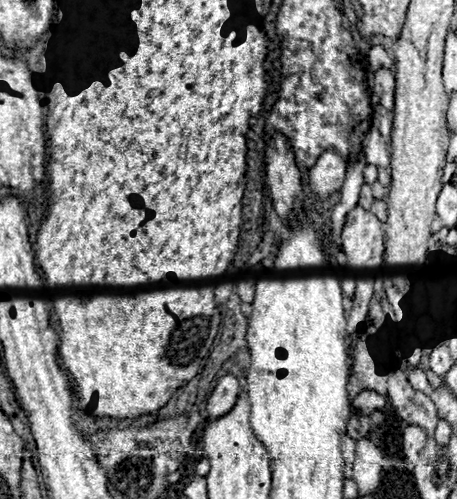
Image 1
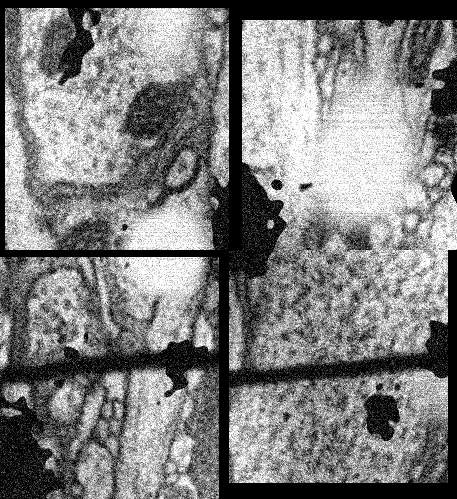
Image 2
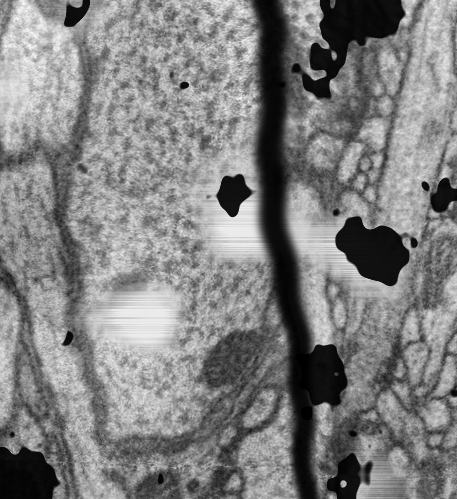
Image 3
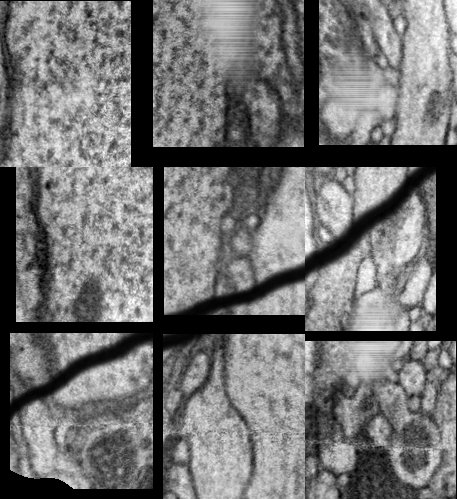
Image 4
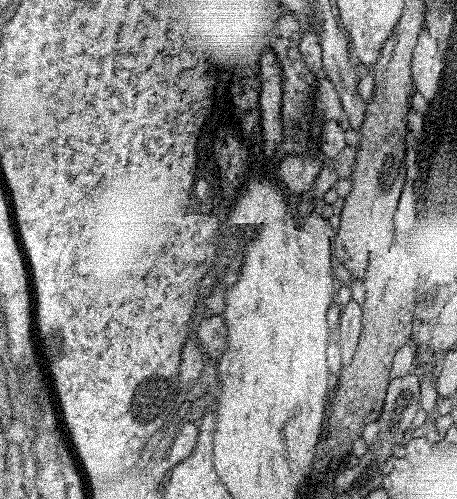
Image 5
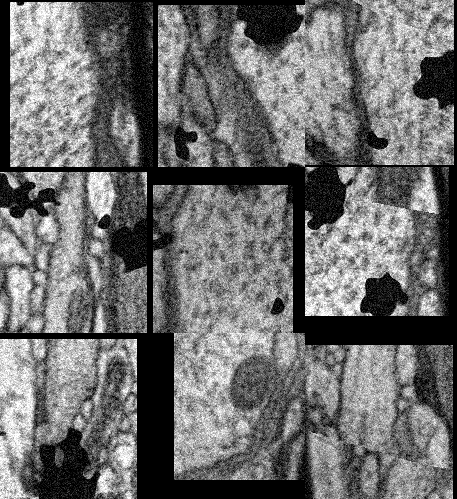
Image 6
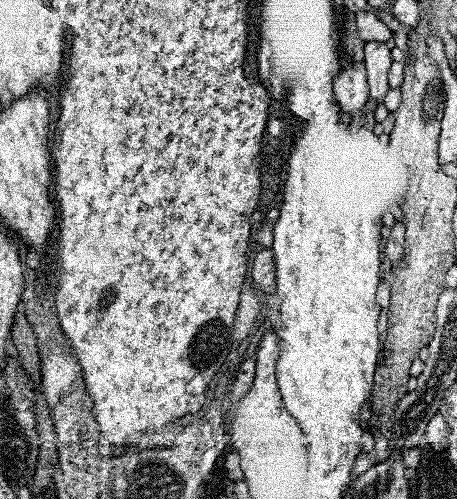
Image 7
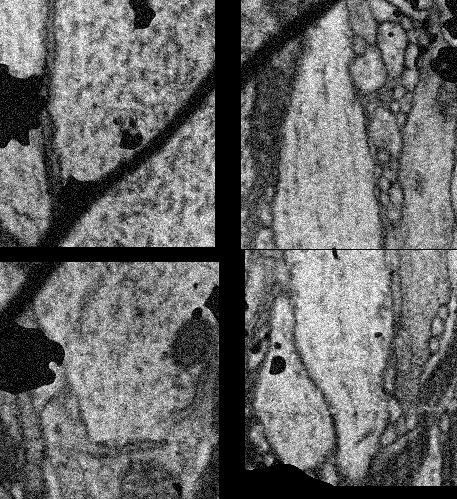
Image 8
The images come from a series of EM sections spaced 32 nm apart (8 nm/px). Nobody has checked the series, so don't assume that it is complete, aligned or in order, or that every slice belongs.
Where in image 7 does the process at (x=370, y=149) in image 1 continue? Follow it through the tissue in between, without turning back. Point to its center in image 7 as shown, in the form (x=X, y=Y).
(x=396, y=71)

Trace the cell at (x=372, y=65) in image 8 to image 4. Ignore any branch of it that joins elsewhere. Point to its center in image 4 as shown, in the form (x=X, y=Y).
(x=338, y=119)

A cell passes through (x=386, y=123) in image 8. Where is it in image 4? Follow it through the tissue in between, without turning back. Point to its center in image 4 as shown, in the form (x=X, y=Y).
(x=335, y=207)

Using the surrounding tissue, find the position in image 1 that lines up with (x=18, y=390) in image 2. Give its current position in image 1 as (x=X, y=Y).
(x=281, y=159)

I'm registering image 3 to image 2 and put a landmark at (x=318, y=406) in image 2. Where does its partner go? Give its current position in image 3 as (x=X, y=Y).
(x=178, y=186)

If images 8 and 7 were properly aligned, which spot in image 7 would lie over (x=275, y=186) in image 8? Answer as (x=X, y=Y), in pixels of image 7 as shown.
(x=278, y=210)

